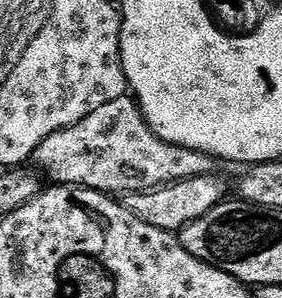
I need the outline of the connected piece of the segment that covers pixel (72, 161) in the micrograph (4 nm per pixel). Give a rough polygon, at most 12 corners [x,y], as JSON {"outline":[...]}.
{"outline":[[131,94],[46,137],[53,184],[113,197],[218,171],[162,141]]}

